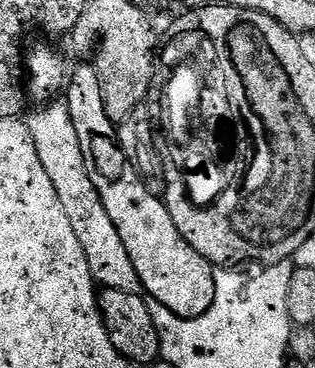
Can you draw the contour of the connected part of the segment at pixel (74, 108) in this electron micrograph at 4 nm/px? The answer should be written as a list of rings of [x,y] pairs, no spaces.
[[[85,62],[77,69],[72,69],[63,92],[63,102],[69,107],[71,122],[75,126],[75,134],[79,134],[79,150],[83,150],[83,162],[87,162],[87,174],[91,174],[91,182],[95,182],[95,190],[99,190],[99,198],[103,198],[103,210],[107,210],[107,218],[115,222],[115,230],[119,230],[119,238],[123,238],[123,246],[127,246],[127,254],[135,265],[135,274],[139,274],[139,282],[144,295],[150,301],[167,306],[171,314],[181,316],[184,320],[193,320],[211,310],[215,300],[214,265],[203,258],[179,234],[175,222],[171,222],[171,214],[167,210],[164,199],[152,196],[142,182],[141,175],[129,165],[129,159],[117,144],[117,129],[107,118],[107,109],[103,106],[103,90],[99,90],[99,78],[92,63]]]

